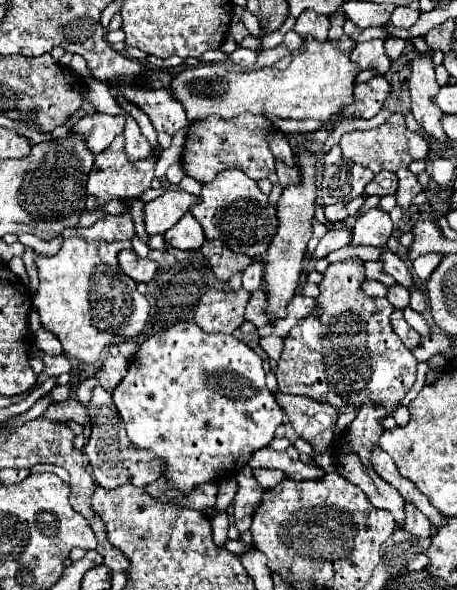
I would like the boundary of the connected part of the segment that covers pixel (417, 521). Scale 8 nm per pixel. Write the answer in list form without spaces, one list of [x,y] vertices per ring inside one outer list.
[[[407,502],[407,520],[403,522],[401,528],[411,532],[413,536],[431,536],[429,520],[411,502]]]

